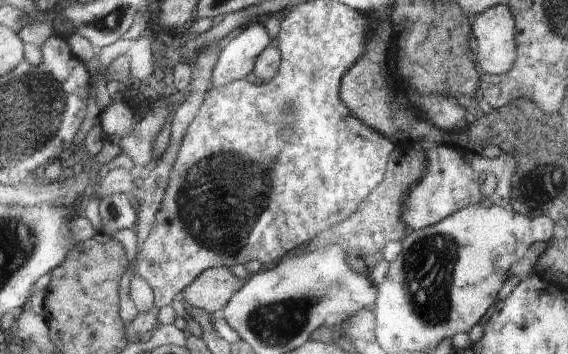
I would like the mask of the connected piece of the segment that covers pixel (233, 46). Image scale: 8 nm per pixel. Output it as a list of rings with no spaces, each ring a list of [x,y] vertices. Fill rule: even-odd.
[[[263,21],[253,22],[242,28],[242,30],[237,31],[220,46],[220,58],[218,58],[213,72],[213,87],[227,85],[238,81],[238,78],[248,76],[252,72],[254,60],[260,58],[261,52],[270,46],[271,42],[272,39],[268,37]]]

